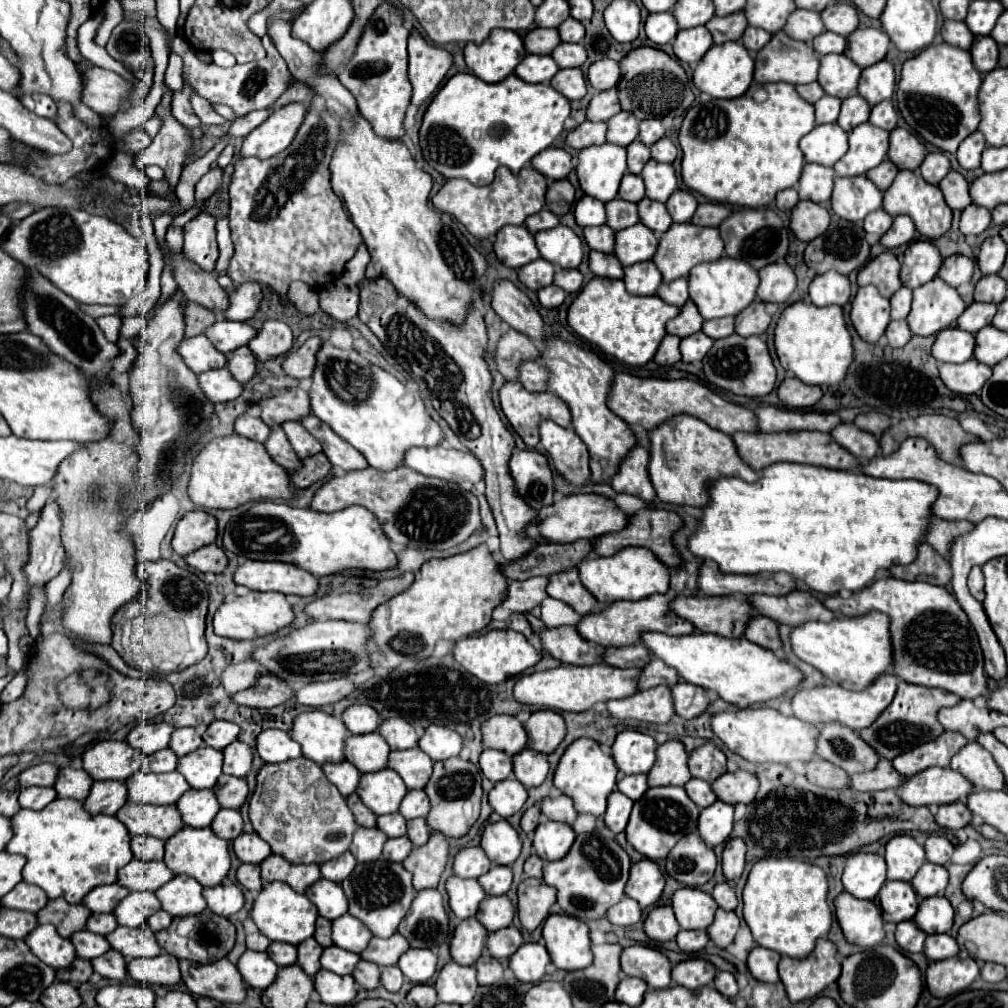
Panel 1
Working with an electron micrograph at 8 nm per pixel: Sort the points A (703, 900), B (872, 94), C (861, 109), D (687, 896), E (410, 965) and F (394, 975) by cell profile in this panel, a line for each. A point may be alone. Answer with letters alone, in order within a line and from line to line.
A D
B
C
E
F

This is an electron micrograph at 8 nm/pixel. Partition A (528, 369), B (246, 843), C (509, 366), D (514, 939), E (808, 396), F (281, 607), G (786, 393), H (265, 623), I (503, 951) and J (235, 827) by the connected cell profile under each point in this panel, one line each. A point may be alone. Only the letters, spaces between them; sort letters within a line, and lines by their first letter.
A
B
C
D I
E G
F H
J

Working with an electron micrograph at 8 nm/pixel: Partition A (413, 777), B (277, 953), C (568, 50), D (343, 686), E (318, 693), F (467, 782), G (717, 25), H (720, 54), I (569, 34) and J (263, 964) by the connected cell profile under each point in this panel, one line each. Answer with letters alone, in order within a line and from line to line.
A
B
C
D E
F
G
H
I
J

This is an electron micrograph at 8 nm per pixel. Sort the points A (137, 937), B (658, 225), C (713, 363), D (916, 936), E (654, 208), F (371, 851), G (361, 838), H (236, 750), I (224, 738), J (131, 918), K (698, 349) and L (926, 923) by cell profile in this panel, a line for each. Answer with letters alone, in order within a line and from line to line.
A
B E
C
D
F G
H
I
J
K
L

